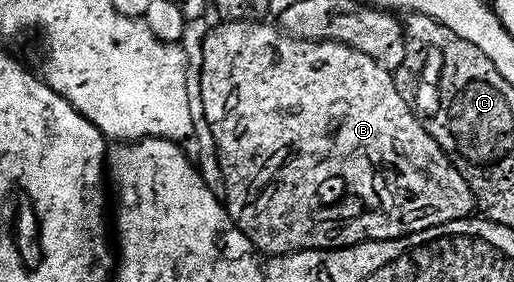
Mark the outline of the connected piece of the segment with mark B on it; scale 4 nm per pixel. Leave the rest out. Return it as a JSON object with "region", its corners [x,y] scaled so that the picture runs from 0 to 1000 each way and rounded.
{"region":[[[504,78],[500,85],[442,85],[426,82],[411,96],[395,156],[397,234],[395,234],[395,348],[397,404],[401,408],[405,447],[411,450],[418,482],[418,525],[424,535],[428,589],[434,596],[436,645],[442,649],[442,695],[436,713],[440,748],[446,752],[453,805],[467,812],[477,837],[492,858],[500,890],[519,911],[560,908],[568,894],[609,894],[613,887],[648,887],[652,879],[687,879],[691,865],[710,865],[730,851],[774,851],[782,837],[800,837],[825,816],[840,816],[848,801],[864,801],[872,787],[887,787],[920,770],[926,752],[926,713],[911,645],[887,606],[875,564],[856,532],[856,518],[825,461],[819,422],[807,411],[800,369],[790,362],[772,326],[767,270],[753,241],[743,241],[724,206],[712,191],[700,191],[691,170],[679,170],[667,156],[648,156],[646,149],[607,149],[605,142],[576,142],[570,128],[558,128],[547,96],[525,78]]]}

